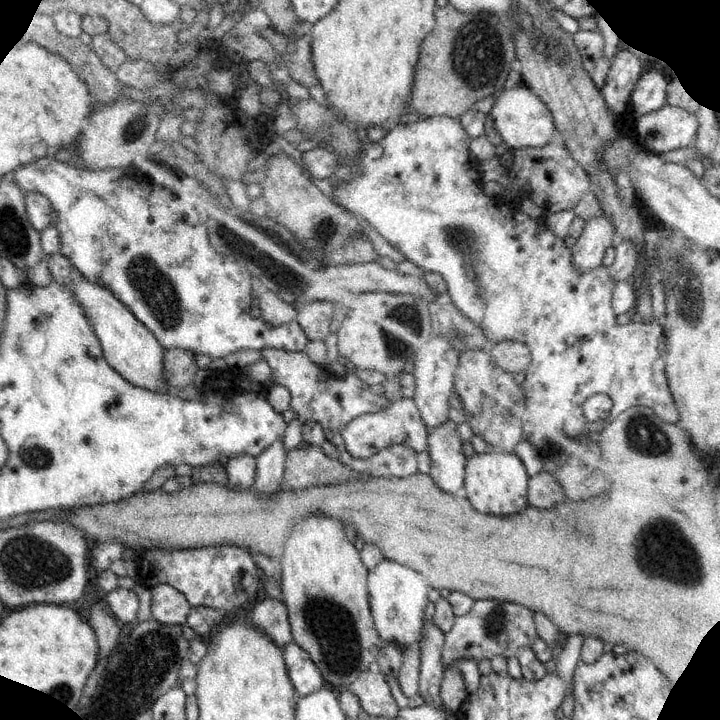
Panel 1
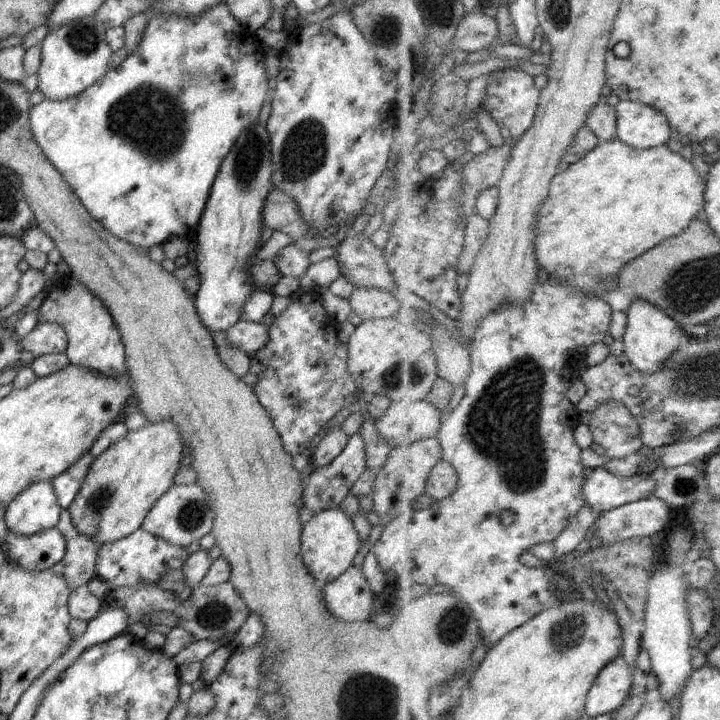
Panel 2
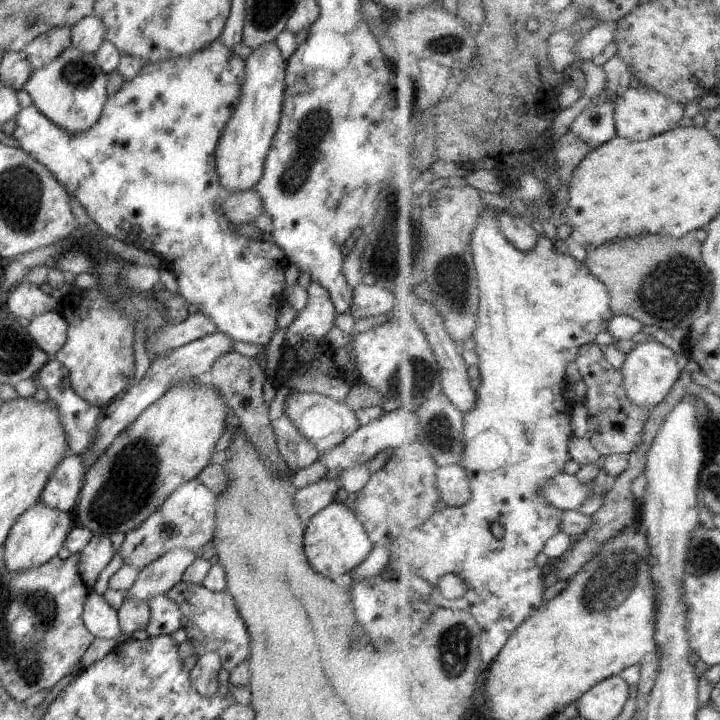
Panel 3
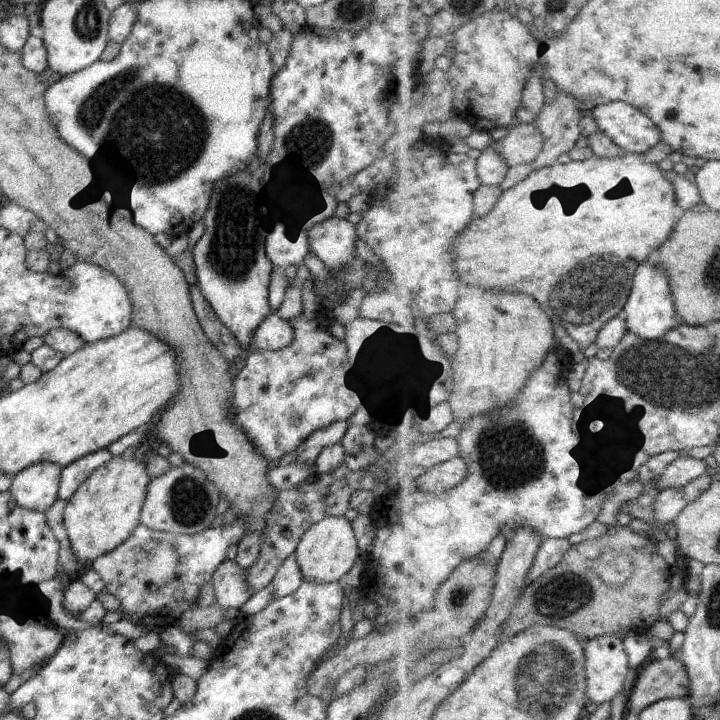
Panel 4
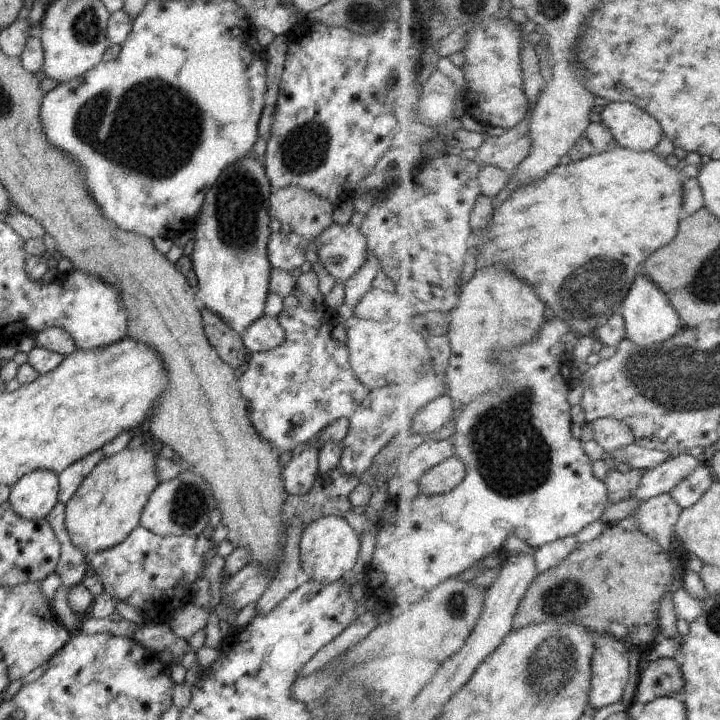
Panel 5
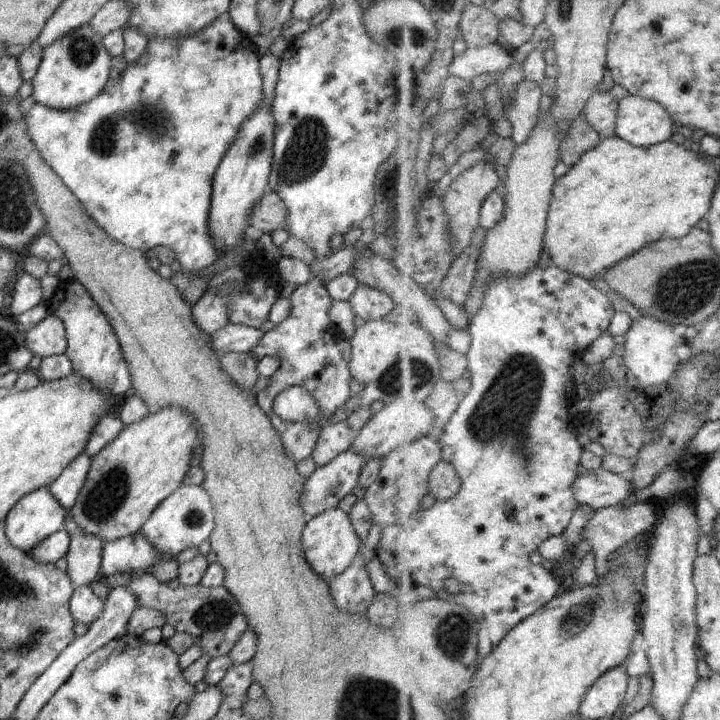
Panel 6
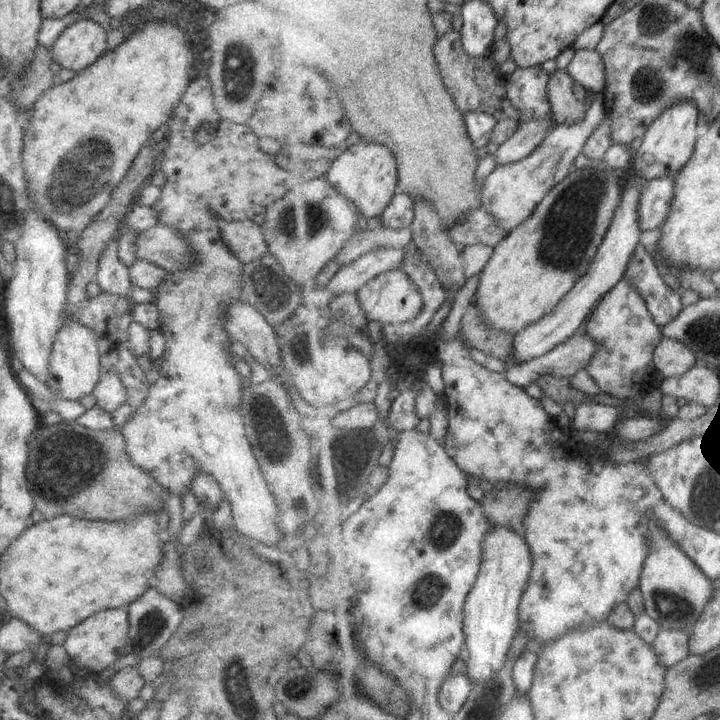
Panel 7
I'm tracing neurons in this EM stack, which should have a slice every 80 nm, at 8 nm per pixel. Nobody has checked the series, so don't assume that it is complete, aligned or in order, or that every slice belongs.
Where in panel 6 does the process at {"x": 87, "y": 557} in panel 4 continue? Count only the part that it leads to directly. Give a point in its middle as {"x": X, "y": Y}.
{"x": 143, "y": 465}

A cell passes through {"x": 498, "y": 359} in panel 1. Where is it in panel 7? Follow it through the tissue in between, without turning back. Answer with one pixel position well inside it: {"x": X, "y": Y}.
{"x": 243, "y": 237}

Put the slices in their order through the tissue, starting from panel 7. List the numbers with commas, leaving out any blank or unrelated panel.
7, 3, 1, 6, 2, 5, 4

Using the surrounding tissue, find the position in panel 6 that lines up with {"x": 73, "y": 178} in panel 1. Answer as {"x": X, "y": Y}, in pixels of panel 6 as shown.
{"x": 353, "y": 20}

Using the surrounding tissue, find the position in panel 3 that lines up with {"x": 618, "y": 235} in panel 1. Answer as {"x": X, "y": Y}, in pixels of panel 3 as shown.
{"x": 607, "y": 506}

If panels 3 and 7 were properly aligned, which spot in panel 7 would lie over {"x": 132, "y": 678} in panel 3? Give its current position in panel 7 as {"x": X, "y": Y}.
{"x": 555, "y": 21}

